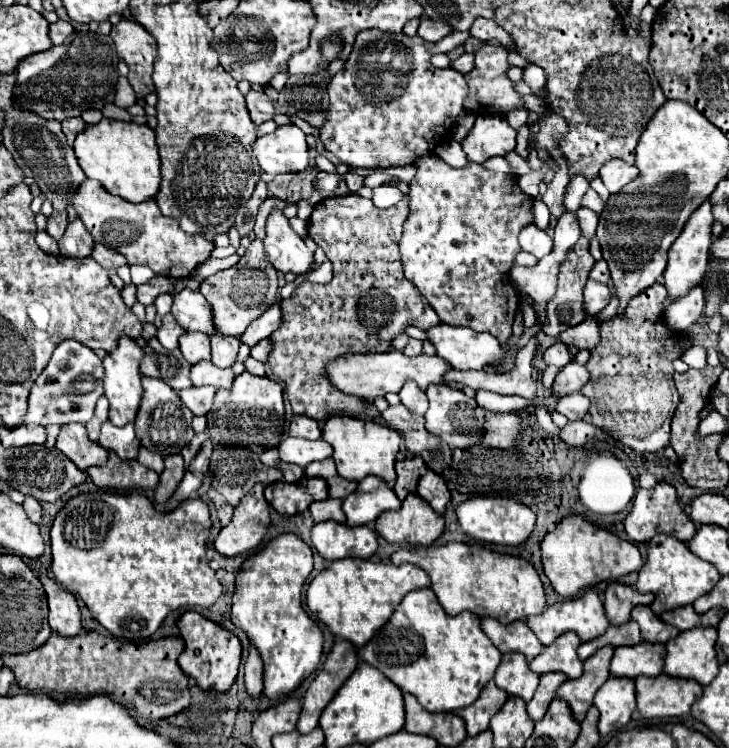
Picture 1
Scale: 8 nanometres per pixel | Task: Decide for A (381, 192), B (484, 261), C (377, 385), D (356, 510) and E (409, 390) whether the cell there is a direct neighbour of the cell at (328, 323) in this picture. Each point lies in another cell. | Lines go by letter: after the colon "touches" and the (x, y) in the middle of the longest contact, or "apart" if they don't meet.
A: touches (387, 207)
B: touches (403, 271)
C: touches (345, 355)
D: apart
E: apart

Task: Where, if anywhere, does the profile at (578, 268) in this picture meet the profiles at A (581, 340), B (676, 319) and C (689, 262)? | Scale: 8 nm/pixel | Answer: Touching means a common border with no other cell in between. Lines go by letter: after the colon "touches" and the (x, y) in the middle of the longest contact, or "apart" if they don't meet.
A: touches (579, 323)
B: apart
C: apart

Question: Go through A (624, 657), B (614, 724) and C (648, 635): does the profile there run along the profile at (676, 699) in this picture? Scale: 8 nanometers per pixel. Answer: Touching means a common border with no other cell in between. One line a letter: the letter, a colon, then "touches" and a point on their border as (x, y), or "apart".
A: touches (648, 675)
B: touches (635, 699)
C: apart

